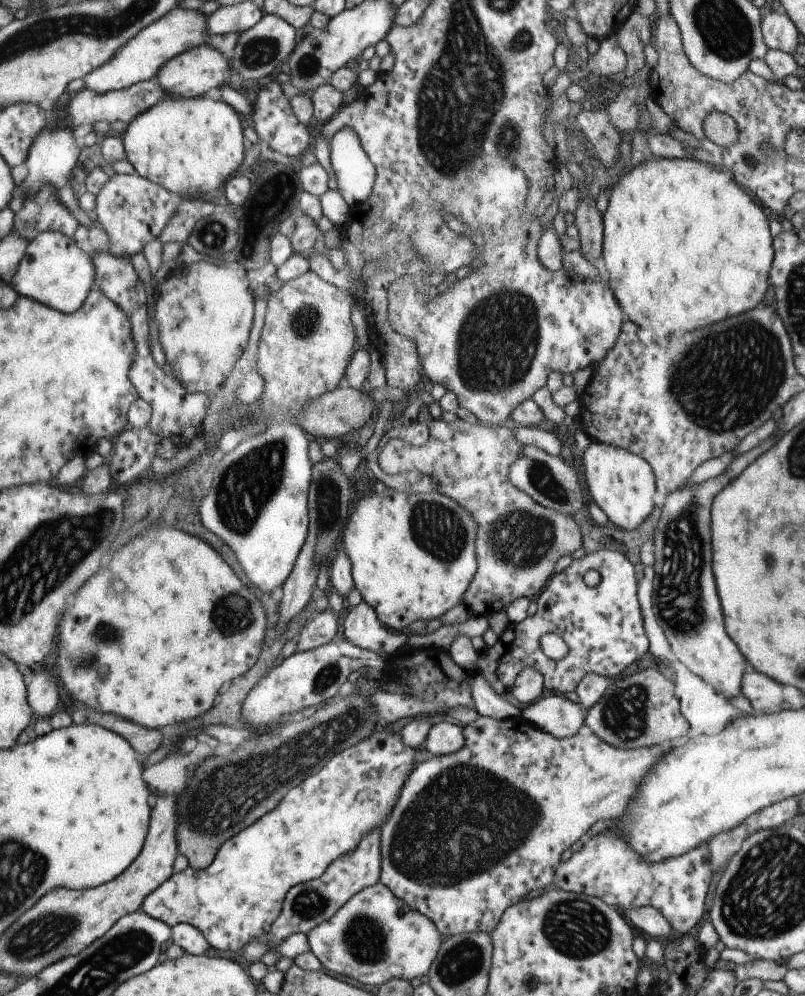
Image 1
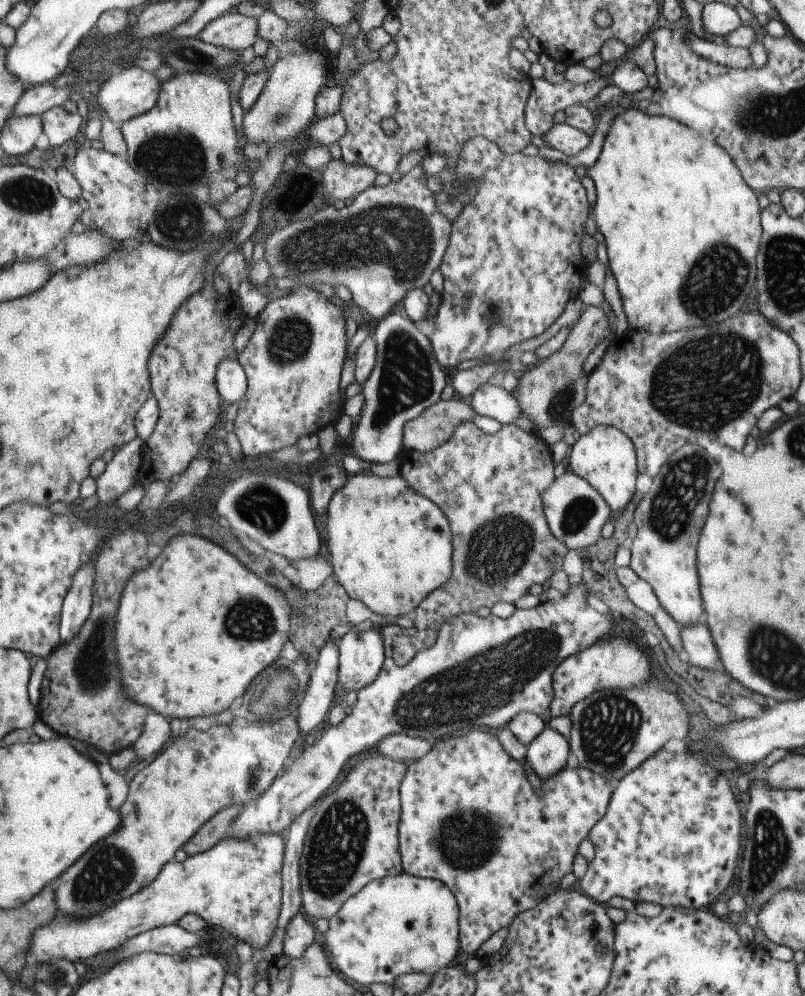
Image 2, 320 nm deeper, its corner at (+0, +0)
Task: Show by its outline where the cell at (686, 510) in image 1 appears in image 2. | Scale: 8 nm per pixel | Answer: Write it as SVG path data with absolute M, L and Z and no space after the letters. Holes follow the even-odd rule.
M696 444L680 446L652 478L648 492L643 494L633 513L633 522L637 532L629 546L630 563L628 566L636 575L639 575L639 578L649 583L661 608L677 622L679 628L697 621L703 622L702 602L696 573L696 542L703 520L707 516L712 490L721 474L722 469L711 452L707 452Z

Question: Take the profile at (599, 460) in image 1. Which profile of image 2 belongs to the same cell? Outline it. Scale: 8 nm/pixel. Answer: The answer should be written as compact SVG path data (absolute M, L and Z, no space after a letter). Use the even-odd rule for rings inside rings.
M611 425L594 426L579 435L569 450L569 468L579 478L588 482L607 503L613 515L631 500L635 491L636 456L631 439Z

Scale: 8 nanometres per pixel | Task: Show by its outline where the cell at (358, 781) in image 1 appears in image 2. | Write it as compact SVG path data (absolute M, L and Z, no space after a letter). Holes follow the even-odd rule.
M256 834L247 839L223 838L215 846L188 856L182 862L171 860L163 866L157 878L151 884L139 889L130 897L110 906L104 913L90 917L56 917L43 928L34 932L30 947L26 952L26 963L22 970L23 976L29 980L37 977L42 964L51 958L62 958L69 962L82 962L85 958L97 956L101 952L111 952L139 933L167 925L175 925L186 914L200 916L207 927L223 930L225 934L244 941L253 951L264 949L276 931L276 920L280 913L282 891L282 856L284 845L282 834Z

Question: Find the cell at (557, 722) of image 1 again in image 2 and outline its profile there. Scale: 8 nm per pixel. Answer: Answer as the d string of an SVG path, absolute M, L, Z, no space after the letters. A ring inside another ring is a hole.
M546 726L527 745L524 760L535 776L545 781L548 775L556 775L565 767L569 751L566 738Z

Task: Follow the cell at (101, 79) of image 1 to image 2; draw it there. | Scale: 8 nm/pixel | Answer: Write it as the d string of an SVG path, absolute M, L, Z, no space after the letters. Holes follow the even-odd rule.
M227 12L208 22L195 38L207 47L221 47L237 54L255 44L258 37L257 16Z

